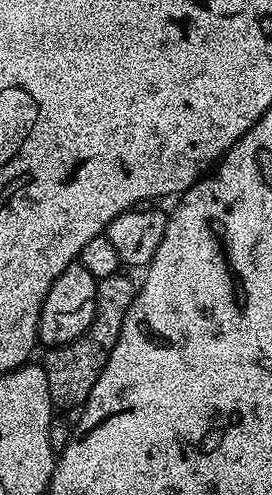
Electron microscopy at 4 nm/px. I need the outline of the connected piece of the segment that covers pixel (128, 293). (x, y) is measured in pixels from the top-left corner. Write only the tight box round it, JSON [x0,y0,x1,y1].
[42,272,137,410]

